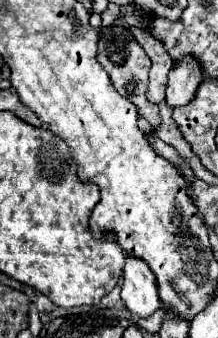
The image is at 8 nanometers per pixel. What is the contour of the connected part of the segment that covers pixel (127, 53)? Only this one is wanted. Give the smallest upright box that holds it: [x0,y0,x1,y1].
[98,27,160,129]

